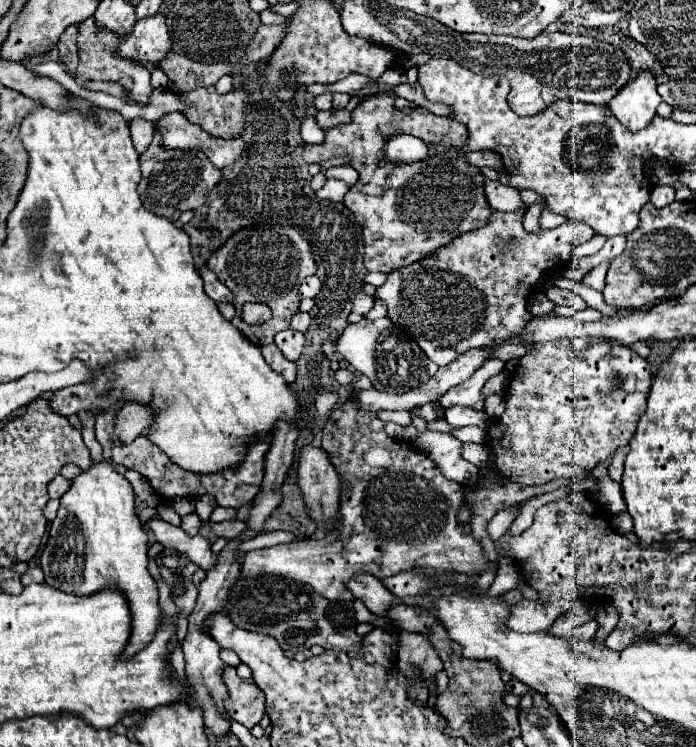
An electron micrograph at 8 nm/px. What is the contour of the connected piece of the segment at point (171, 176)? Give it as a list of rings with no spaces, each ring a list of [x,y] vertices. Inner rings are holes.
[[[155,132],[153,142],[141,154],[139,162],[143,178],[137,186],[137,192],[141,196],[143,206],[157,216],[171,218],[173,222],[177,222],[181,212],[197,210],[199,206],[203,206],[207,194],[221,180],[221,170],[213,166],[213,162],[201,150],[169,150],[163,146],[159,132]]]

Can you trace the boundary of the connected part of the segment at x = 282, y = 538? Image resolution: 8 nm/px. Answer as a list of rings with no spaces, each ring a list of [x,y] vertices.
[[[274,531],[270,533],[262,533],[255,538],[243,541],[238,547],[238,552],[245,553],[250,550],[268,548],[271,546],[291,543],[296,541],[296,537],[287,531]]]

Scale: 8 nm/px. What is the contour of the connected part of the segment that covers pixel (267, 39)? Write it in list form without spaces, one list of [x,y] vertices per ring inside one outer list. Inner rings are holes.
[[[261,24],[249,42],[249,48],[245,52],[245,62],[259,62],[259,60],[269,58],[271,50],[275,50],[275,44],[279,42],[279,38],[283,38],[281,26]]]

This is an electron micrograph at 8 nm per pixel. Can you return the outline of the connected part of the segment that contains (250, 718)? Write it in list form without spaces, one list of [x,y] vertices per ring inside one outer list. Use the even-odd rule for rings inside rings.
[[[233,668],[223,670],[221,676],[229,688],[229,700],[225,702],[225,706],[231,712],[231,718],[251,730],[265,714],[263,692],[255,686],[253,680],[241,680]]]

